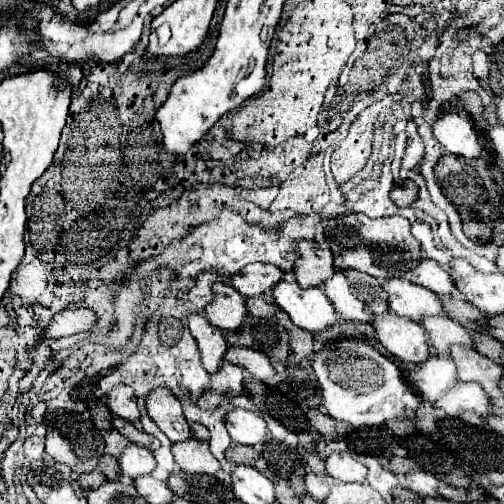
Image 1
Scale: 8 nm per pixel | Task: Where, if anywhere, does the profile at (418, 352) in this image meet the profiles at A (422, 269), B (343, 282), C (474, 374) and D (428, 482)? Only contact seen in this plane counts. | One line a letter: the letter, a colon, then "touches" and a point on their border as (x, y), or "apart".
A: apart
B: touches (379, 314)
C: apart
D: apart

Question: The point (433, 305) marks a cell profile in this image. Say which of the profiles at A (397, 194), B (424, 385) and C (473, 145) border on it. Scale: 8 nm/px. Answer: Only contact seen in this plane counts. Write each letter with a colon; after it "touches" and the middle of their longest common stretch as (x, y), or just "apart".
A: apart
B: apart
C: apart

